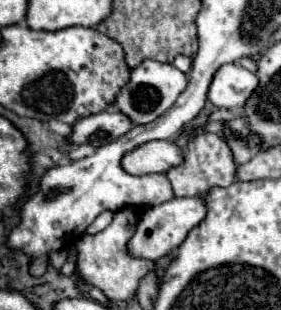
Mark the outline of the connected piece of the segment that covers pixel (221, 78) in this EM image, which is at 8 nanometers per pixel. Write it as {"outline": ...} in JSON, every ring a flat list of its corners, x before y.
{"outline":[[229,63,215,73,207,97,219,109,243,107,257,85,259,79,255,73,243,69,239,63]]}

